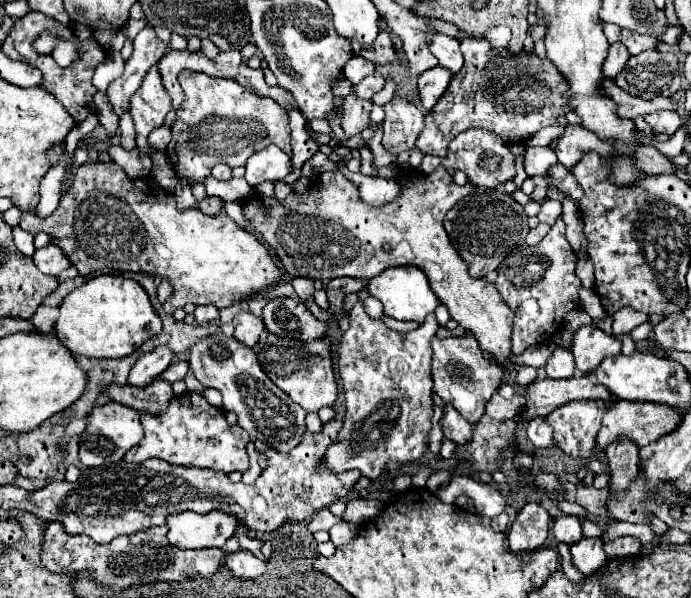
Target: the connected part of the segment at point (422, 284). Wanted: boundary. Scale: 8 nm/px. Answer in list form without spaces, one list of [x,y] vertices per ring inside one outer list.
[[[401,265],[401,267],[387,267],[381,275],[373,277],[367,281],[367,291],[369,295],[377,297],[383,307],[385,307],[385,315],[399,319],[399,321],[417,321],[423,323],[425,317],[429,313],[435,311],[435,307],[439,305],[437,295],[431,291],[427,277],[421,269],[413,267],[413,265]]]

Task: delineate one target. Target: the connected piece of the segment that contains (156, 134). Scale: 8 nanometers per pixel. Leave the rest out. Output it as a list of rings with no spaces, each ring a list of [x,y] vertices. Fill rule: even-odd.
[[[167,125],[157,127],[157,129],[149,135],[149,143],[151,143],[151,147],[155,147],[155,149],[165,149],[169,141],[171,141],[171,129],[169,129]]]

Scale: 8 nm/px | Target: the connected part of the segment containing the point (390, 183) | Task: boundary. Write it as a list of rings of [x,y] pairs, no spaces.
[[[341,165],[341,173],[359,187],[361,199],[369,205],[385,205],[399,195],[399,185],[393,179],[367,177],[361,173],[351,173],[351,171],[347,171],[345,165]]]

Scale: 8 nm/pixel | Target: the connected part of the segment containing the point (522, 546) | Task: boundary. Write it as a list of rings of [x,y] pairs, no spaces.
[[[527,503],[515,517],[509,531],[509,549],[513,553],[527,553],[539,549],[549,535],[551,515],[539,503]]]

